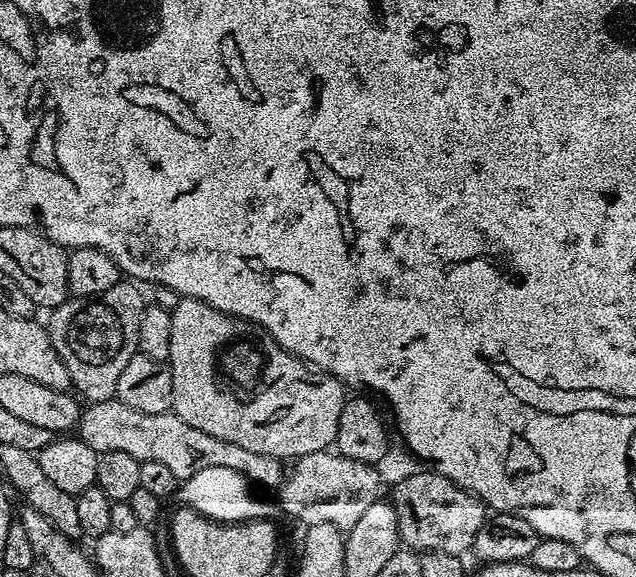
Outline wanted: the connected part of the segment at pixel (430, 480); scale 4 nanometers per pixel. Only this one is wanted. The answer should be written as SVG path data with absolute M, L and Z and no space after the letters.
M427 472L412 473L392 489L390 502L397 511L400 540L417 554L467 554L486 520L486 506L475 493L467 493L441 473Z

